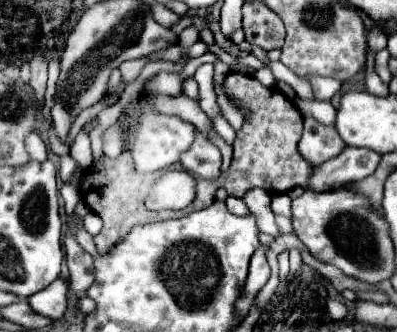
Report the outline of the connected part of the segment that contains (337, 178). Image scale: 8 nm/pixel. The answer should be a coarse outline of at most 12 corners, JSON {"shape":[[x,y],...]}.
{"shape":[[346,147],[314,165],[310,191],[322,193],[372,175],[380,155]]}

